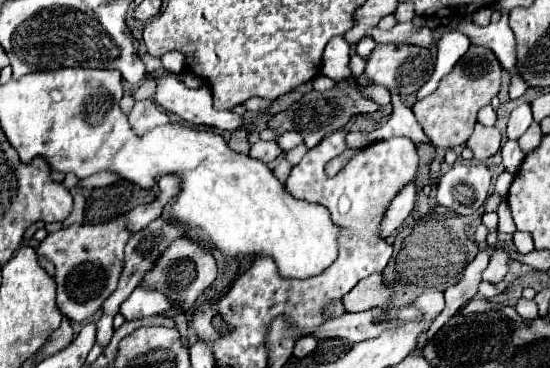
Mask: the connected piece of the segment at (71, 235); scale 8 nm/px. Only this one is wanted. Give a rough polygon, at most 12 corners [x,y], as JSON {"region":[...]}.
{"region":[[122,218],[50,232],[58,308],[76,322],[112,294],[130,232]]}

